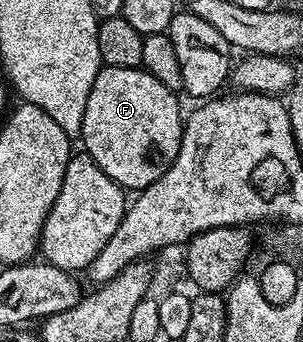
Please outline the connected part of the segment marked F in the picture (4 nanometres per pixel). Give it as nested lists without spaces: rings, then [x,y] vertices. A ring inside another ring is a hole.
[[[103,66],[96,74],[96,82],[92,82],[92,90],[88,90],[88,106],[84,106],[84,122],[82,123],[82,135],[80,143],[83,144],[85,155],[91,156],[96,166],[100,166],[100,170],[104,170],[104,174],[108,174],[108,178],[112,178],[112,182],[116,182],[123,190],[141,190],[152,186],[152,182],[156,182],[168,171],[172,166],[172,162],[176,158],[176,154],[180,150],[180,142],[182,141],[182,126],[184,123],[184,111],[178,105],[175,89],[164,86],[164,82],[160,82],[156,78],[152,78],[152,74],[148,74],[146,69],[140,68],[121,68],[120,66]]]

